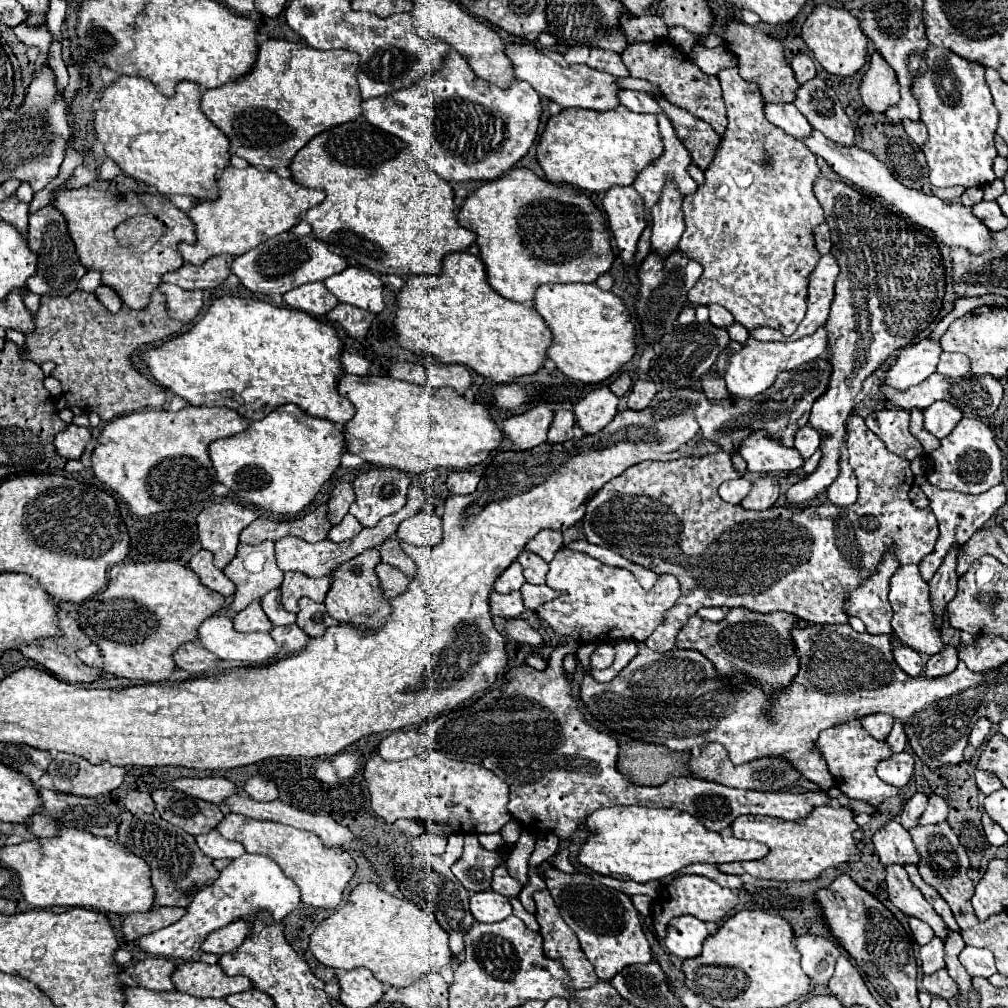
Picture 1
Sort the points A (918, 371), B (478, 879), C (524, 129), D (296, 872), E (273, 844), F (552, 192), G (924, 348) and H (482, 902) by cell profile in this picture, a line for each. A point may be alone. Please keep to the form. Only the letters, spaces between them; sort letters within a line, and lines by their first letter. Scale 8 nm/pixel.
A G
B
C
D E
F
H

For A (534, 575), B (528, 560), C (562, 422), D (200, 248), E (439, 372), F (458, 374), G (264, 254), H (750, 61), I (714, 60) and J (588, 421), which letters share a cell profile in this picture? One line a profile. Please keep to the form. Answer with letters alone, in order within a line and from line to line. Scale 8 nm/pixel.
A B
C
D
E F
G
H
I
J

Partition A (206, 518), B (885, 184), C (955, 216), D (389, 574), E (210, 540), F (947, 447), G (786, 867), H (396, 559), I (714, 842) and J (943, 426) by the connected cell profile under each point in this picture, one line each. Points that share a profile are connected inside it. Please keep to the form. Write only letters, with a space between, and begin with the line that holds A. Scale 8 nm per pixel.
A E
B C
D
F
G
H
I
J

